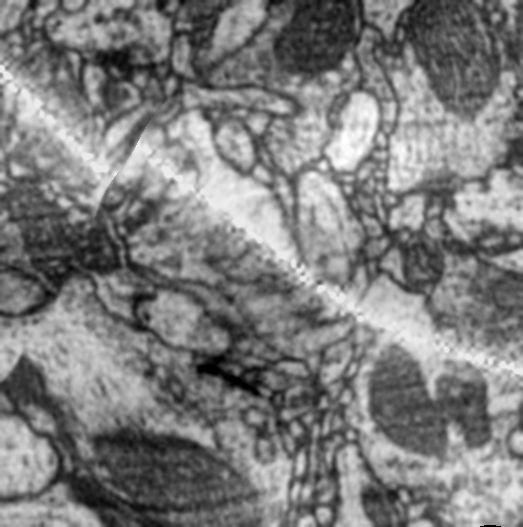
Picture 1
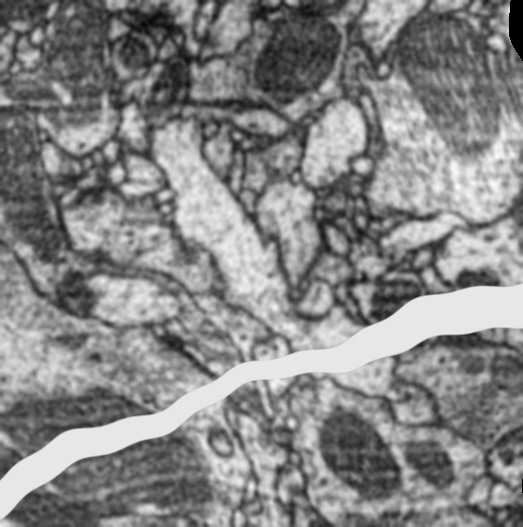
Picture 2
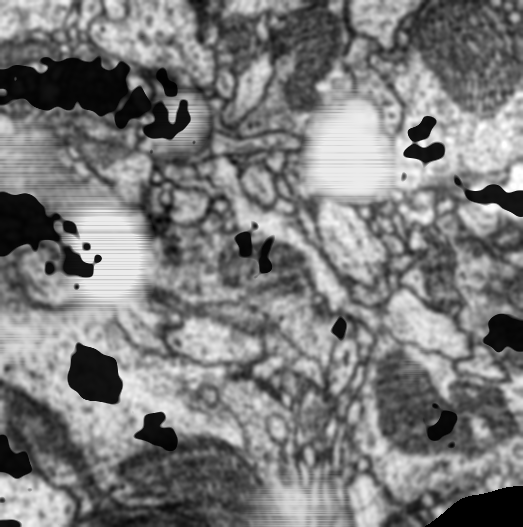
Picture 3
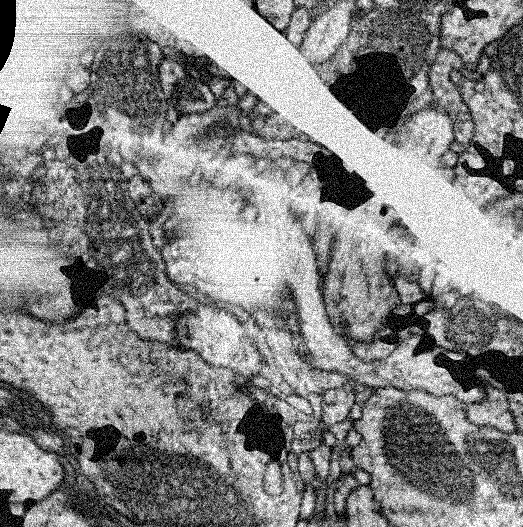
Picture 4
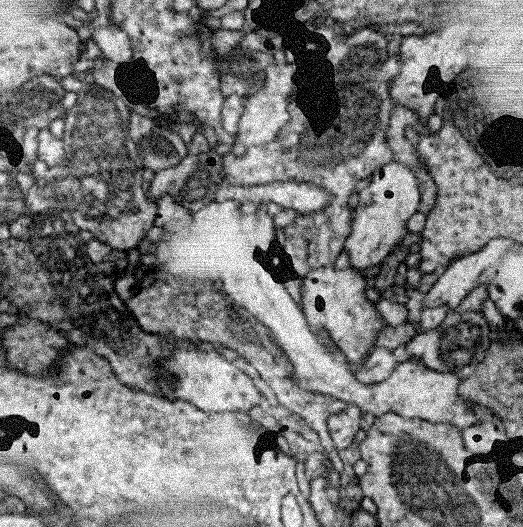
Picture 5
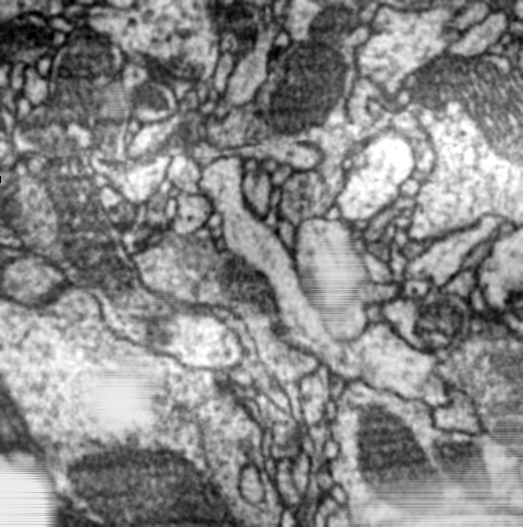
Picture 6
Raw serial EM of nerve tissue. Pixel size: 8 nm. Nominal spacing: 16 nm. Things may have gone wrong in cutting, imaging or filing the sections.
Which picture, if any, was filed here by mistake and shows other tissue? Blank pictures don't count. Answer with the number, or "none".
none

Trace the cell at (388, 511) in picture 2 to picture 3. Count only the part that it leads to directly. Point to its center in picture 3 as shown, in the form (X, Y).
(472, 435)

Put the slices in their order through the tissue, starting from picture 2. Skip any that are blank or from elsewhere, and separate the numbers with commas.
2, 5, 6, 4, 1, 3

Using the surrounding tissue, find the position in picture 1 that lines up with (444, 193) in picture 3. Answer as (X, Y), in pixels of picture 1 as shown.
(432, 198)

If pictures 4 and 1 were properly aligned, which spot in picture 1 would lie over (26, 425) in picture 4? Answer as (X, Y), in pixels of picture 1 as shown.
(17, 400)

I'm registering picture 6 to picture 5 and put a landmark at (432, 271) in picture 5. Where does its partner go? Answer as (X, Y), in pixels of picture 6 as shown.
(421, 239)

